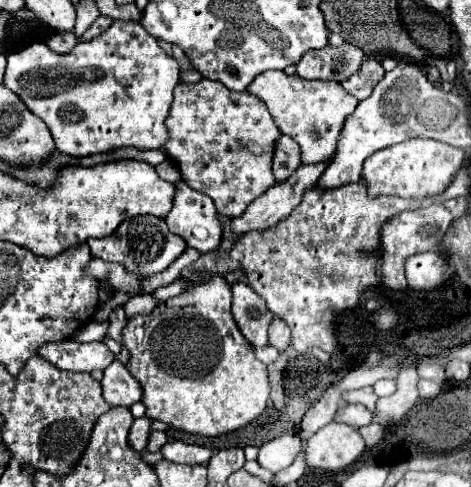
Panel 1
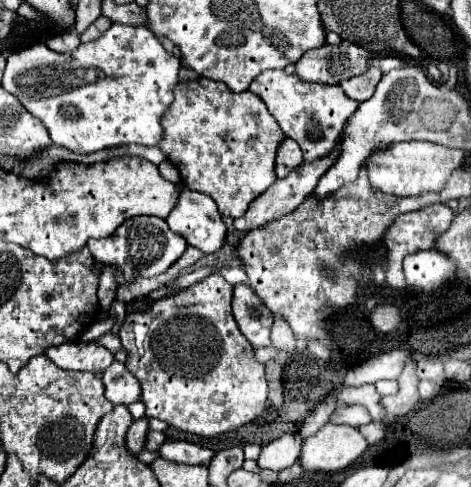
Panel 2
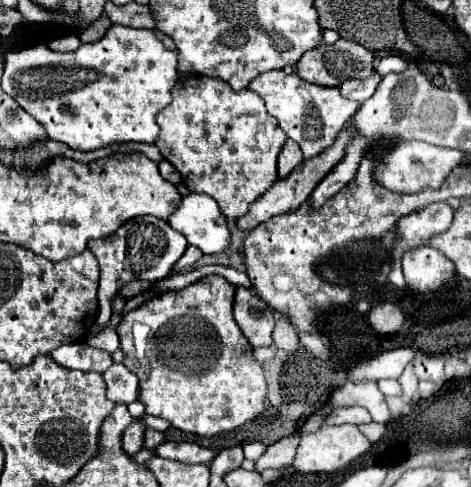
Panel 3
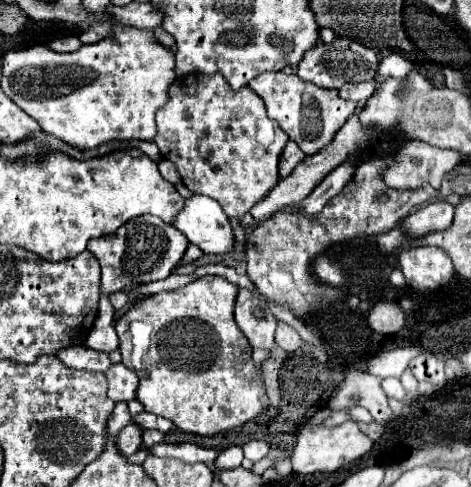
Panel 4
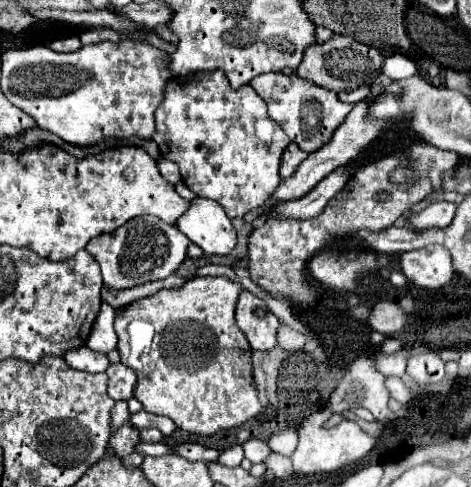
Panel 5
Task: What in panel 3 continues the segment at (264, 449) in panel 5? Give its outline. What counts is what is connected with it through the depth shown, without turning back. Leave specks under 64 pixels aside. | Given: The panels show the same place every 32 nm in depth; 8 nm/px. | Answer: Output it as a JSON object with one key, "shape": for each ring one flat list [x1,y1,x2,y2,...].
{"shape":[[250,442,250,444,246,444,244,446,244,456,248,458,248,460,258,460,258,456,262,456,262,452,264,452,264,444,262,442]]}

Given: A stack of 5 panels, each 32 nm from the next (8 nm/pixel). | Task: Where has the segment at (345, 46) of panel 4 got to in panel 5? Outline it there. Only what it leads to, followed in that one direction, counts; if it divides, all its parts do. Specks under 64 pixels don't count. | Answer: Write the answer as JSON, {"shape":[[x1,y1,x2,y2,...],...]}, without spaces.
{"shape":[[334,36,328,42,312,44,304,52,304,60,300,62,296,74,304,80,314,82,316,86,322,86,322,88,328,88,334,92,342,92,342,90,352,90,360,84,374,86,374,82,378,80,380,68,382,68,382,60,384,60,384,56,376,48,360,44,360,42,352,40,350,36]]}

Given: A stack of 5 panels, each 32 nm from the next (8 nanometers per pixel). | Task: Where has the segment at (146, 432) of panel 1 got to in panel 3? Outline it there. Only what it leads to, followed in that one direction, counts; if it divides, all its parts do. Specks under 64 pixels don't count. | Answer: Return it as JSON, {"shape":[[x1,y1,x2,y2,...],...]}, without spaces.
{"shape":[[134,420,134,422,126,428,126,432,124,432,124,436,122,436,122,446,124,446,126,454,134,456,134,454,138,454,138,452,142,450,144,432,146,432,146,426,144,426,142,420]]}

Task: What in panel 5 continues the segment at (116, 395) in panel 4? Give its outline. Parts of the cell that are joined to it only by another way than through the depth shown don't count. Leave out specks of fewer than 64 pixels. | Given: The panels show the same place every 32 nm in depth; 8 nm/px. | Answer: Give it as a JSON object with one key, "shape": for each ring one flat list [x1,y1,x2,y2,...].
{"shape":[[110,364,108,376,108,396,112,400,130,400,136,388,136,372,124,364]]}

